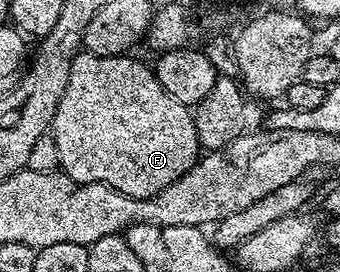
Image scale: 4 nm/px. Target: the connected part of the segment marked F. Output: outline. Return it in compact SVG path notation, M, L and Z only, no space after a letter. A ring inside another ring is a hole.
M87 51L80 52L70 67L70 79L66 83L66 89L62 91L62 99L56 108L56 114L52 120L50 132L52 138L58 143L60 169L70 179L74 179L83 185L86 183L102 183L103 185L108 185L111 189L117 189L131 197L152 197L166 187L170 187L170 183L174 183L183 173L192 169L202 153L200 136L194 127L193 110L189 106L178 103L178 99L166 95L166 91L162 91L162 83L158 83L155 72L149 66L147 69L142 62L135 61L132 55L103 57L102 55L94 55Z

